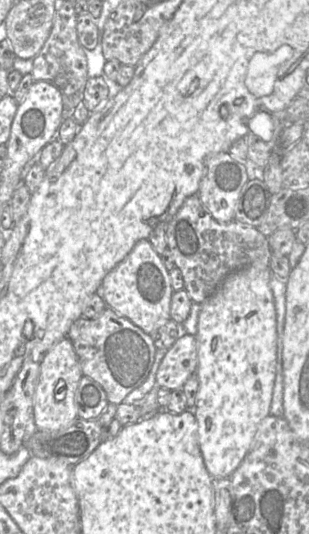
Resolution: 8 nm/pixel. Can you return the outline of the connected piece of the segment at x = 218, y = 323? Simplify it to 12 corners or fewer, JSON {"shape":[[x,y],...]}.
{"shape":[[270,267],[227,275],[195,335],[198,444],[229,477],[269,414]]}

